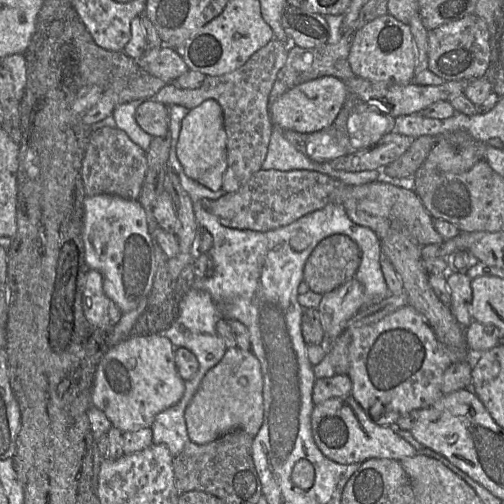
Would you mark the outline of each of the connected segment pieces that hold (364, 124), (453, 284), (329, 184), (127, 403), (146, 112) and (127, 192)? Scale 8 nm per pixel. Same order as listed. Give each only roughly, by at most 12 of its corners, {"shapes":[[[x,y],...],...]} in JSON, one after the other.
{"shapes":[[[349,94],[326,129],[284,137],[330,162],[395,131],[395,118]],[[446,274],[451,309],[465,329],[473,321],[472,279]],[[260,169],[212,201],[225,227],[267,232],[331,203],[380,239],[396,222],[445,241],[409,182],[354,186]],[[161,334],[97,365],[91,405],[121,432],[150,428],[185,381]],[[146,99],[136,109],[149,135],[169,133],[169,107]],[[121,129],[91,132],[87,196],[138,200],[147,152]]]}

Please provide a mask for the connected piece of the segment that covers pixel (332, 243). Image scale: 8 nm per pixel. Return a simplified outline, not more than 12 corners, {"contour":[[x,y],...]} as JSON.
{"contour":[[349,236],[321,240],[303,281],[325,294],[355,277],[361,250]]}

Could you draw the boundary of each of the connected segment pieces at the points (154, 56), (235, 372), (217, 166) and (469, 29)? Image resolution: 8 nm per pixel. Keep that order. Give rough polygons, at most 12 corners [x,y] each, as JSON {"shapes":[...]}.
{"shapes":[[[169,46],[145,52],[138,63],[146,72],[174,82],[189,70]],[[227,348],[185,409],[207,444],[263,423],[260,363]],[[208,99],[181,122],[176,154],[212,191],[227,168],[223,110]],[[475,14],[428,31],[428,70],[486,77],[490,32]]]}

